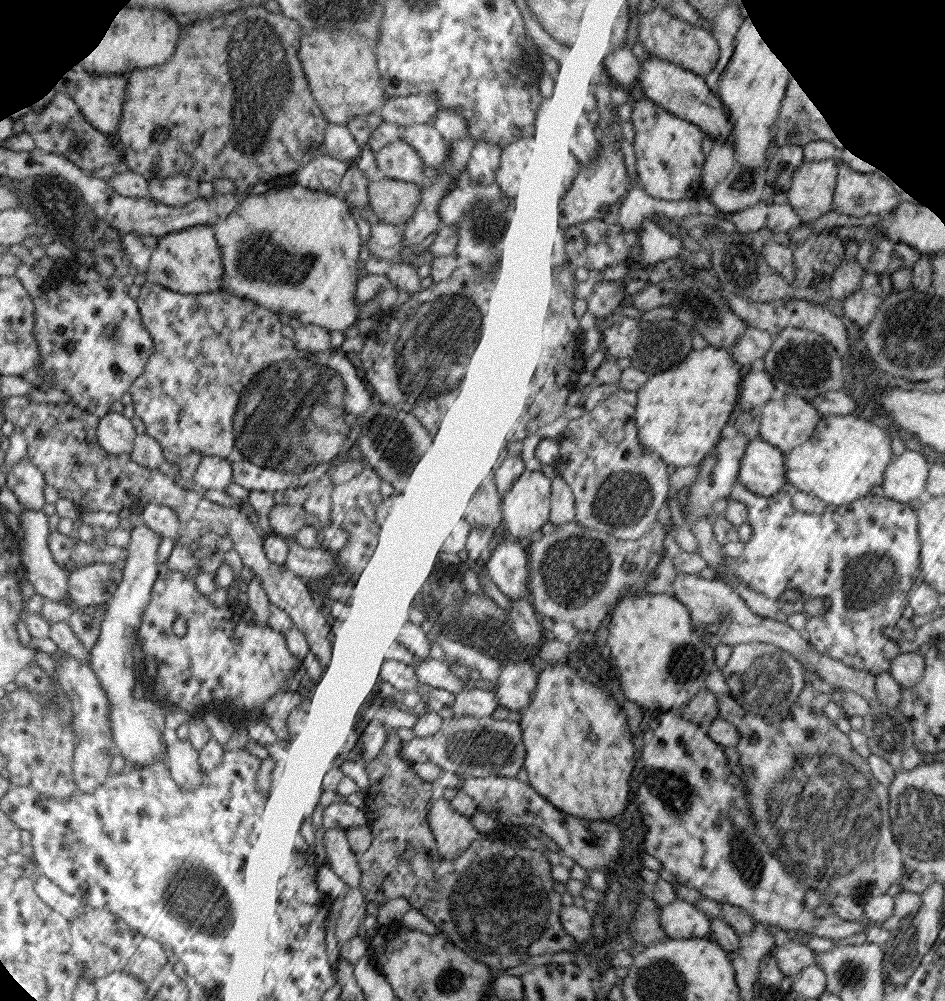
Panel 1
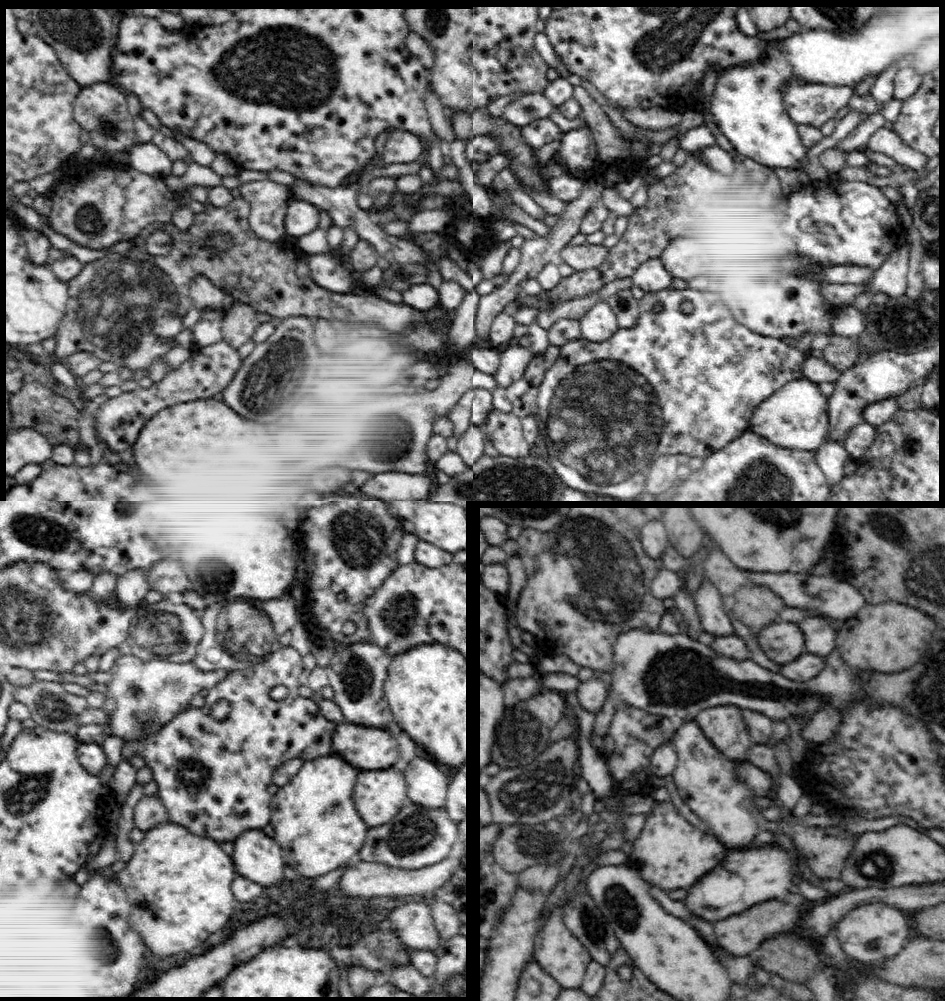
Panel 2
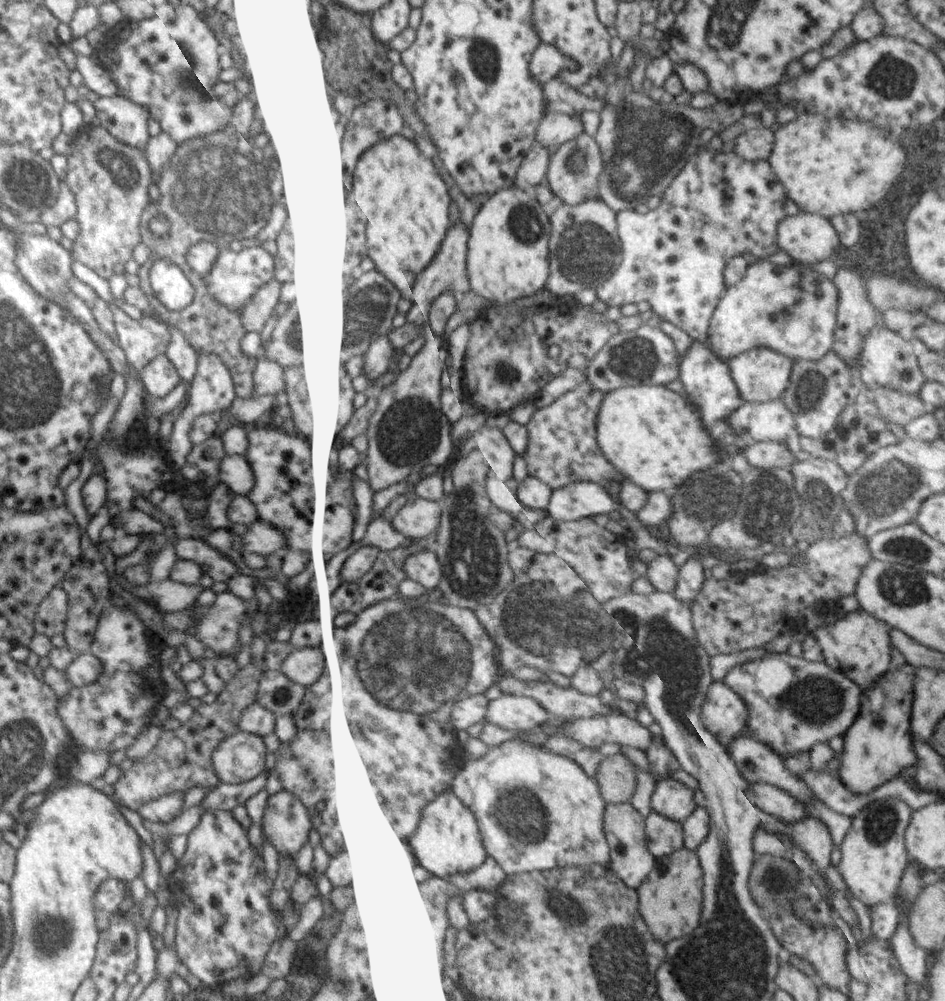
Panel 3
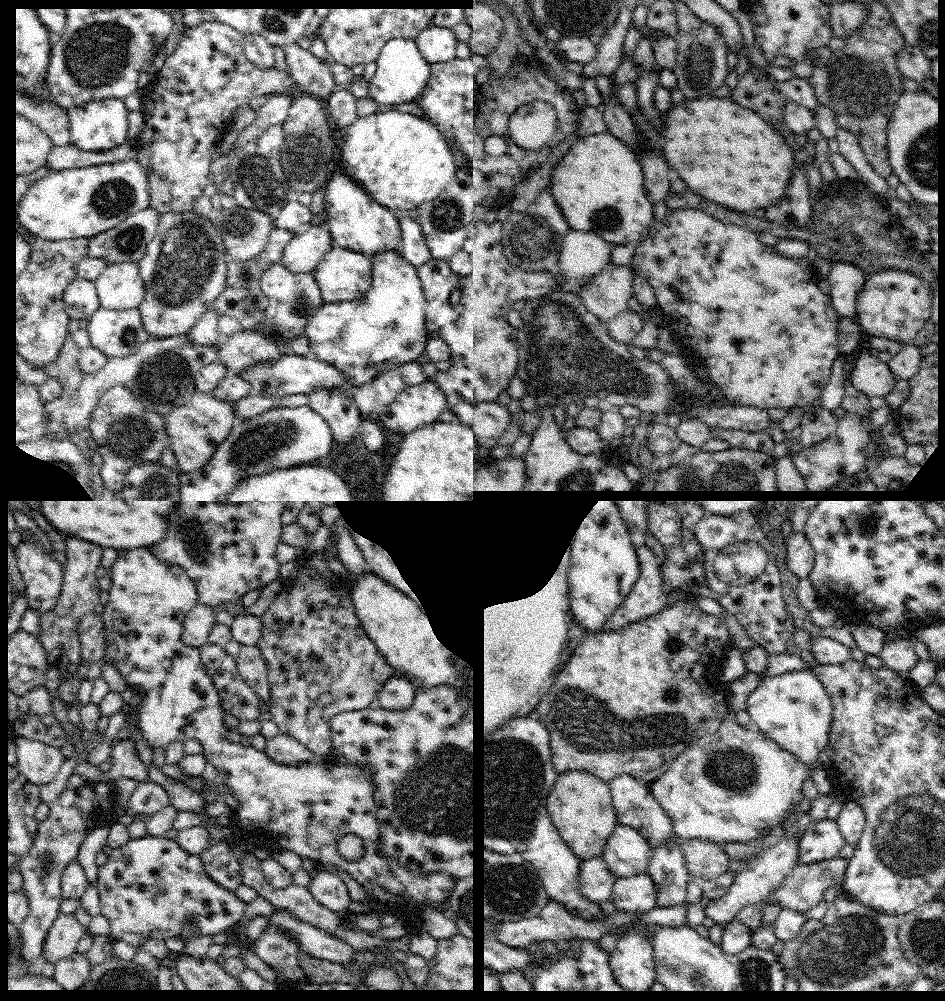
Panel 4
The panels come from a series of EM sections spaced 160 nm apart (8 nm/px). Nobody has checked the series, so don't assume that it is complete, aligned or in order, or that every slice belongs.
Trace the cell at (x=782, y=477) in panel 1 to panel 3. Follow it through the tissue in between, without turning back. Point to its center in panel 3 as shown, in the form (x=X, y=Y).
(x=708, y=379)

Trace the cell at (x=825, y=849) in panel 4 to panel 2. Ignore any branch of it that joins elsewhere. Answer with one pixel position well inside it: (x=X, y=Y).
(x=686, y=537)

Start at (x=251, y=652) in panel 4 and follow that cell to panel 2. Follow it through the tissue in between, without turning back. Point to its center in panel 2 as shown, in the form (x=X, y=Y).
(x=532, y=106)

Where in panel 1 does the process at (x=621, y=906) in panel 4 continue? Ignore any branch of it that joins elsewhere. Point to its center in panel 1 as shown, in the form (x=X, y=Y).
(x=398, y=159)

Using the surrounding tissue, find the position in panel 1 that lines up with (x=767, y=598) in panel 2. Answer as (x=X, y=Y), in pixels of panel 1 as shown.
(x=372, y=200)

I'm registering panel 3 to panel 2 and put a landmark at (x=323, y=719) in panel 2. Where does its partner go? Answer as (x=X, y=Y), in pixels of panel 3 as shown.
(x=678, y=323)

